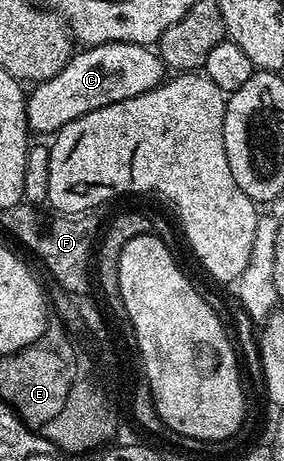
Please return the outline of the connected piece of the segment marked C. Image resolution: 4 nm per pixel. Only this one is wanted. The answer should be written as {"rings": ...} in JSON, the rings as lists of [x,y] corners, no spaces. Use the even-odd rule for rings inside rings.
{"rings":[[[102,43],[81,48],[73,52],[72,58],[66,63],[66,67],[62,67],[62,71],[58,71],[58,75],[39,82],[33,88],[36,90],[27,94],[29,130],[33,134],[54,135],[62,127],[66,127],[66,123],[90,111],[98,111],[98,107],[106,107],[122,99],[134,99],[134,95],[150,91],[165,77],[166,66],[161,61],[159,52],[153,51],[149,46]]]}

